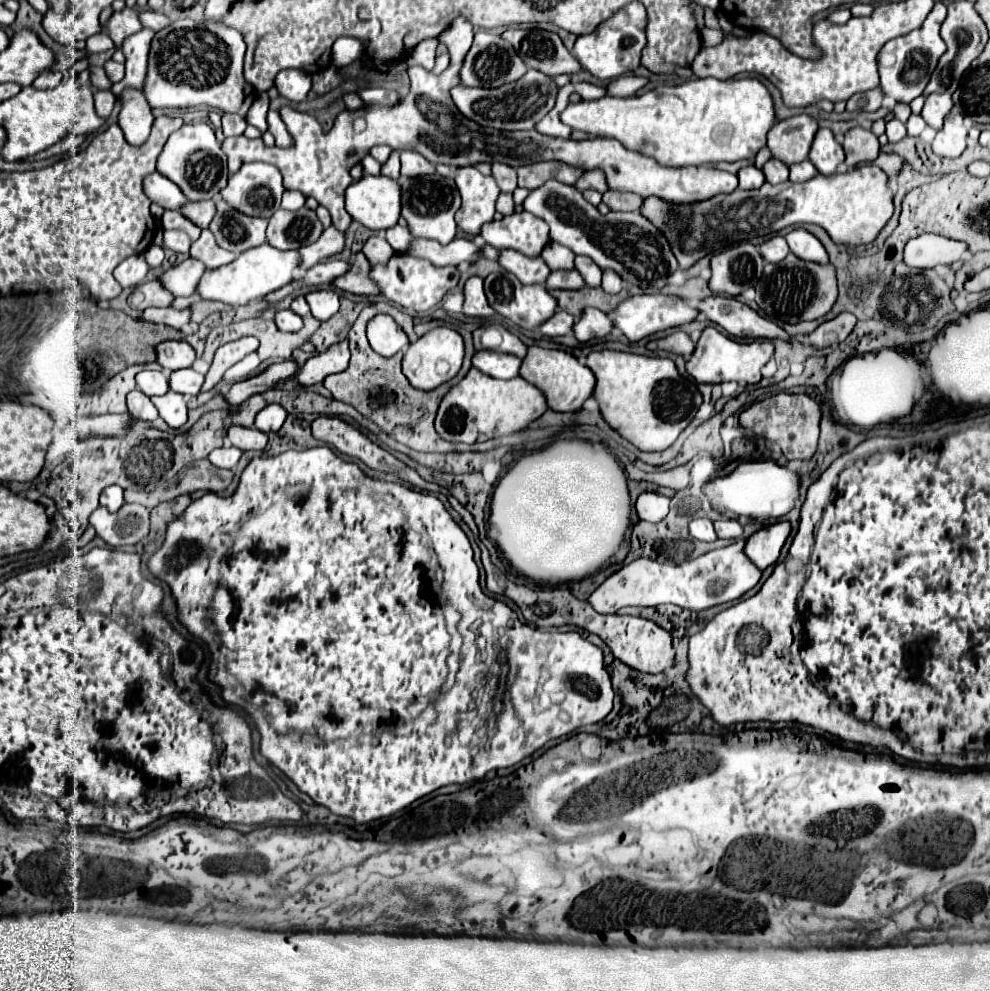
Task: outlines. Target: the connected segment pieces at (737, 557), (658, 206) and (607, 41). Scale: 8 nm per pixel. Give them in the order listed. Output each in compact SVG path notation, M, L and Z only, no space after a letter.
M737 539L735 543L709 551L697 559L685 563L659 563L649 557L635 559L633 563L621 567L617 573L607 577L588 598L591 606L601 614L615 614L621 607L639 605L639 607L657 607L665 603L679 605L689 611L703 611L733 599L739 599L743 593L753 589L761 571L745 557L743 553L745 539Z
M863 165L849 169L847 173L835 173L833 177L817 175L813 181L805 183L793 183L785 181L781 185L769 185L765 183L759 189L753 191L733 191L729 195L715 195L705 201L697 203L687 203L687 205L677 205L677 203L667 203L661 201L659 197L647 197L643 199L643 205L639 209L643 217L647 217L669 241L675 259L679 261L679 267L687 271L691 265L695 265L701 257L711 255L711 253L721 253L725 249L731 249L735 245L741 245L749 239L755 237L765 237L771 233L777 233L789 225L801 225L801 223L815 223L823 227L829 237L837 245L863 245L875 241L879 231L885 227L885 223L893 215L893 199L891 199L891 189L887 187L887 175L877 167L877 165Z
M633 1L625 9L615 13L611 19L603 21L593 33L577 37L573 55L577 57L585 71L589 71L593 77L601 81L609 81L619 75L631 73L633 69L639 67L641 49L645 47L645 21L647 21L645 7L639 1Z

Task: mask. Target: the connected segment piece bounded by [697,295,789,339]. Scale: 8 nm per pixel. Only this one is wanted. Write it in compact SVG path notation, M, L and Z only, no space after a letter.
M725 295L705 297L697 305L697 311L699 311L701 319L709 319L709 321L721 325L733 337L741 337L741 339L783 337L783 339L789 339L789 335L781 327L777 327L769 319L761 317L757 311L753 311L745 303L739 303L733 297L725 297Z

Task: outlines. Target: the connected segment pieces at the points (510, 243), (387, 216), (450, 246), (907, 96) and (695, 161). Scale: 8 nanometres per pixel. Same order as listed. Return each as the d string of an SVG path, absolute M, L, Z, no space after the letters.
M527 211L485 223L479 235L491 247L517 249L521 253L529 253L529 257L537 257L549 243L547 223Z
M363 175L345 191L347 213L367 229L389 229L401 213L401 187L383 175Z
M415 239L411 245L411 251L415 257L425 257L437 267L447 265L459 265L463 261L475 263L481 259L481 243L471 239L453 239L447 245L441 245L431 239Z
M937 1L933 11L927 15L927 19L923 21L923 25L919 29L915 29L907 35L895 37L881 49L877 61L879 61L881 89L887 97L893 97L895 101L901 101L901 103L911 103L915 97L919 97L923 93L933 69L937 67L941 55L947 49L939 35L939 29L941 29L941 23L945 21L945 17L947 17L947 5L943 1Z
M756 78L744 79L691 79L677 87L657 87L633 97L601 97L597 101L569 103L561 111L561 121L571 129L589 133L591 137L609 137L621 141L633 151L641 151L661 165L687 167L707 165L715 161L743 161L755 157L767 145L767 133L777 123L775 105L767 87Z

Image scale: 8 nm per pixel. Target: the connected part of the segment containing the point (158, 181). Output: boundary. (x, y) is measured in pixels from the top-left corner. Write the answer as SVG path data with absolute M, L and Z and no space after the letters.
M151 173L145 179L145 193L149 193L149 199L153 203L161 205L163 209L179 211L187 203L187 199L181 193L181 189L173 181L163 177L161 173Z

